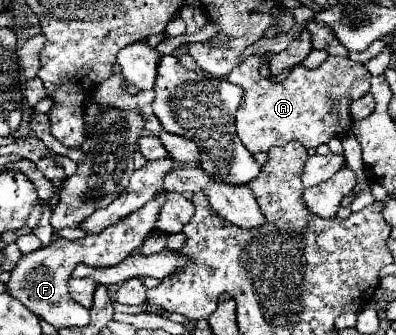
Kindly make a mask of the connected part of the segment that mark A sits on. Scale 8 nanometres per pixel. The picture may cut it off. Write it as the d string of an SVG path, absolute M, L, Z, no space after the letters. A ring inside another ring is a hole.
M249 55L231 73L229 81L243 87L245 95L237 109L237 135L251 153L267 153L271 147L283 147L289 141L301 141L303 147L317 147L331 137L341 137L351 127L349 101L369 91L371 73L365 65L347 57L329 55L317 69L295 67L281 83L265 79L259 73L261 55Z

